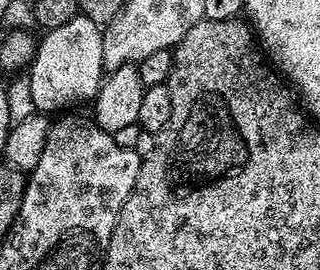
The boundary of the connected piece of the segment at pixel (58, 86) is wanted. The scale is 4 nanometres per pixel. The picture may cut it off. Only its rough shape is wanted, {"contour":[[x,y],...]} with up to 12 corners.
{"contour":[[73,17],[41,34],[28,64],[35,110],[93,102],[102,29]]}

